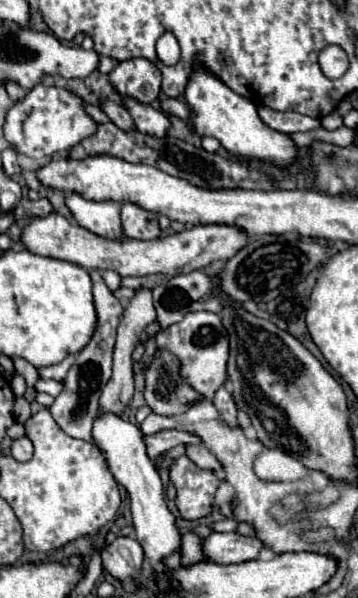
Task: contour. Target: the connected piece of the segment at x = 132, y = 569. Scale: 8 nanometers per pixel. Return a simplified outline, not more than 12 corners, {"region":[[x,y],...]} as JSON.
{"region":[[116,538],[102,562],[116,580],[142,576],[144,550]]}

